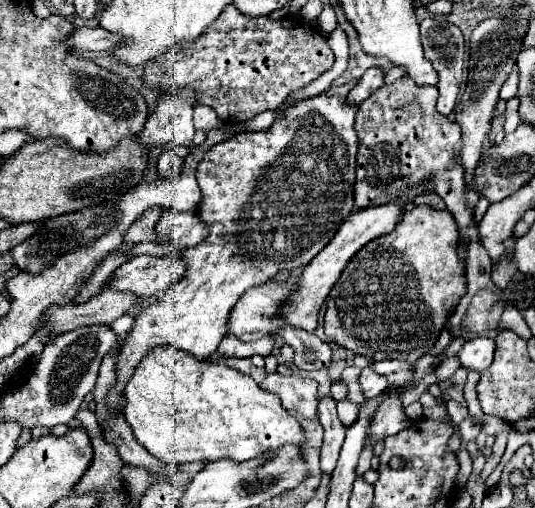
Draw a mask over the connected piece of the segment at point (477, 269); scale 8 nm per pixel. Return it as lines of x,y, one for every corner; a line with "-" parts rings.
403,76
397,82
379,88
359,106
355,118
355,130
359,134
355,208
389,202
405,194
405,190
409,186
415,186
417,182
423,182
427,178
433,180
437,194
443,198
449,212
455,216
459,234
461,238
465,238
465,246
469,246
469,254
465,256
469,290
461,298
461,302
469,302
469,298
473,298
477,290
493,286
493,262
489,262
489,254
485,254
485,248
477,238
477,222
473,220
473,210
467,208
464,170
455,162
457,138
461,136
461,130
457,130
455,120
437,114
437,98
439,92
435,86
417,86
411,78

